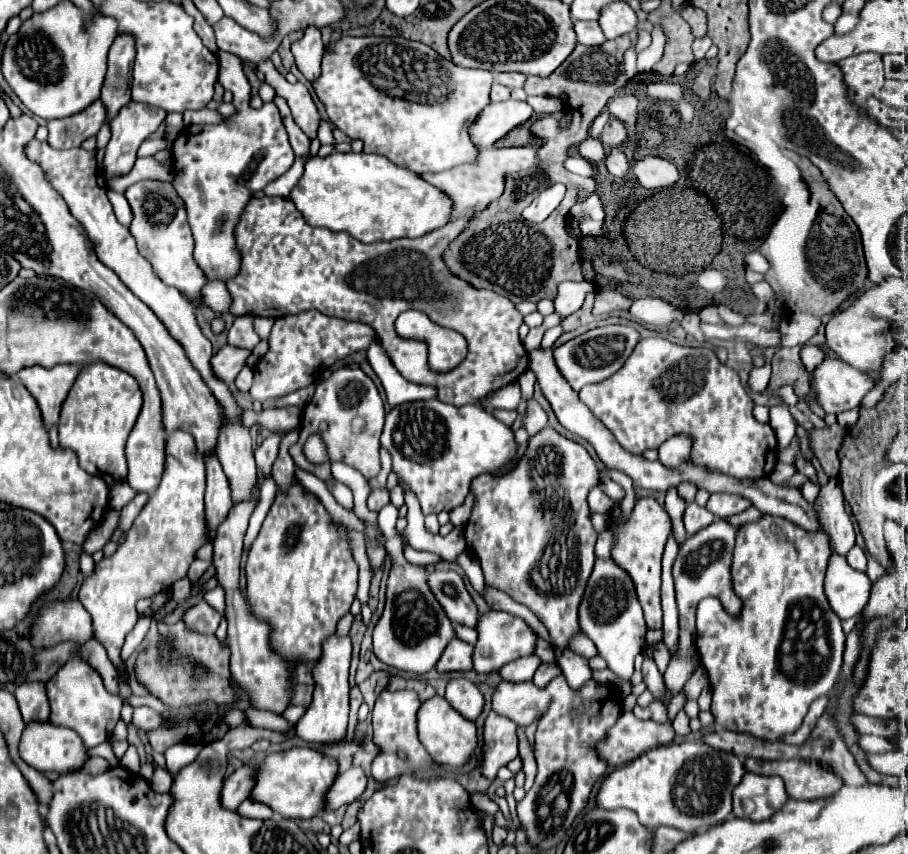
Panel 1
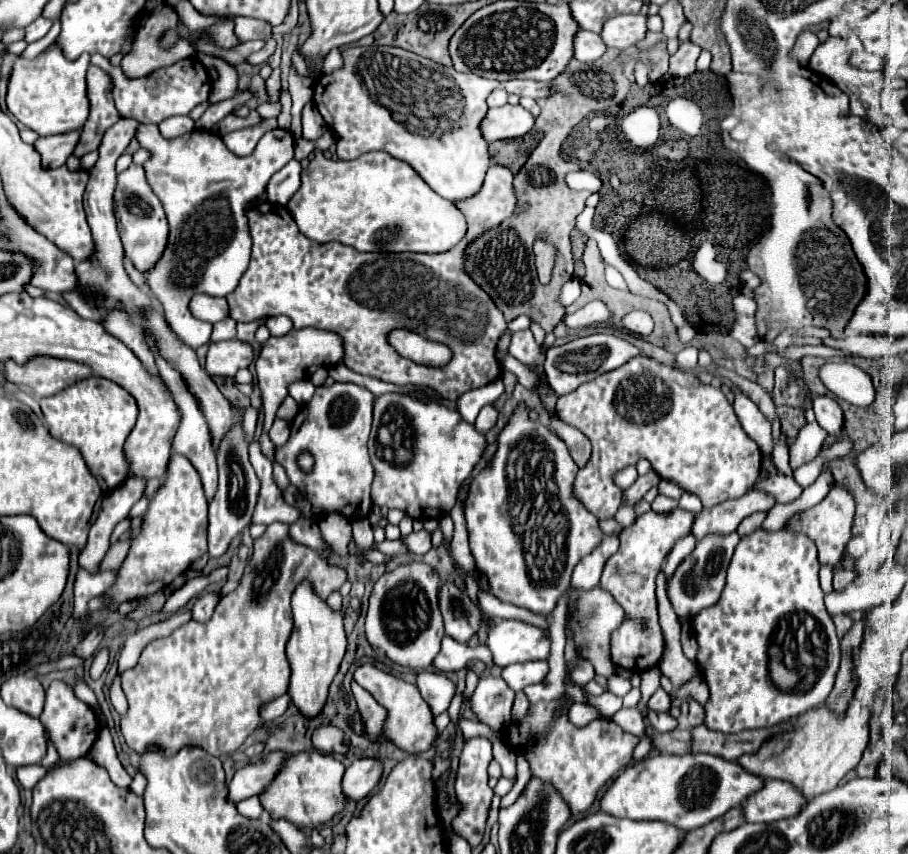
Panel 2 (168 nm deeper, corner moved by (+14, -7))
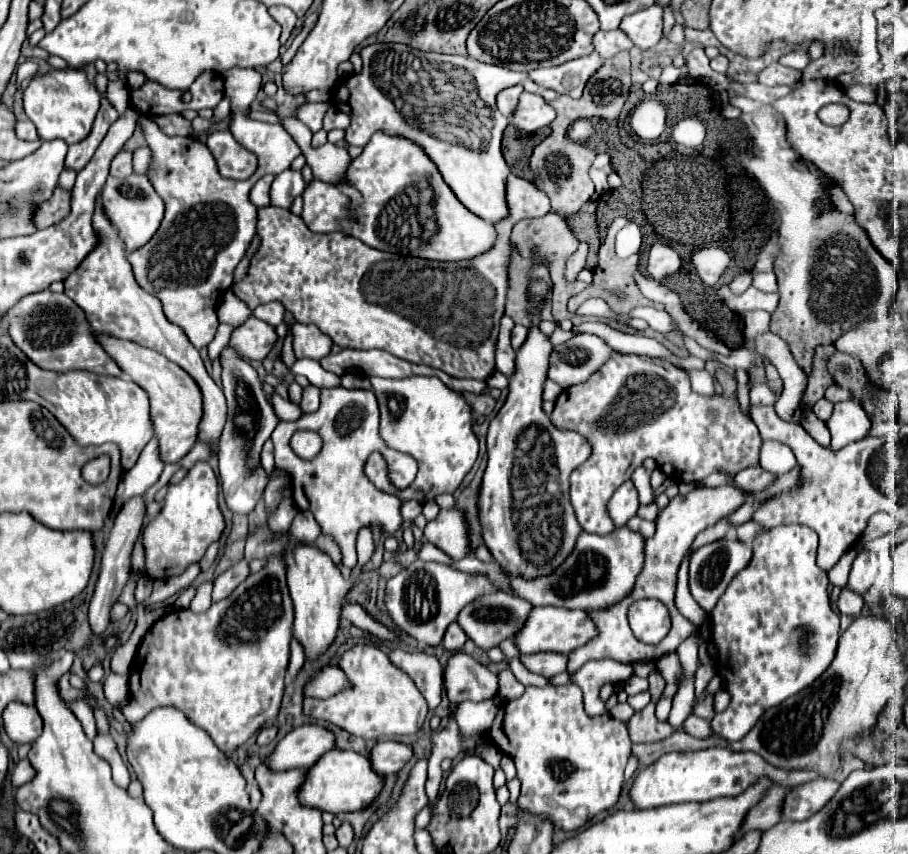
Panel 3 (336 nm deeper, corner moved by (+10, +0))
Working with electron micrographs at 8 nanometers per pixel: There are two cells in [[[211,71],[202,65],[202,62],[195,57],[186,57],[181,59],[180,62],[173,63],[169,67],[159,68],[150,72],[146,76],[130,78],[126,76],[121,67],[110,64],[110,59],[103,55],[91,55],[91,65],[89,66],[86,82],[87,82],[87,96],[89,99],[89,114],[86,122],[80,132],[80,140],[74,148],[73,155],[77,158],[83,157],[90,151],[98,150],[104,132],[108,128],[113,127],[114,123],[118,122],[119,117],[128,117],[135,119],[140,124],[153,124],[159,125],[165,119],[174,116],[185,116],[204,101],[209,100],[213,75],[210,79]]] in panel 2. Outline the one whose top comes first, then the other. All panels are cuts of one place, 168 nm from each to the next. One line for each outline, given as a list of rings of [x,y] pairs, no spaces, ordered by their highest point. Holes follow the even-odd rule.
[[[91,55],[91,64],[100,67],[110,75],[116,109],[123,118],[135,119],[140,124],[159,125],[165,119],[174,116],[185,116],[204,101],[209,100],[213,75],[195,57],[186,57],[169,67],[159,68],[146,76],[130,78],[126,76],[121,67],[110,64],[110,59],[103,55]]]
[[[93,64],[89,66],[87,77],[87,96],[89,114],[80,132],[80,140],[73,155],[83,157],[90,151],[98,150],[104,132],[118,122],[119,115],[113,95],[110,75]]]

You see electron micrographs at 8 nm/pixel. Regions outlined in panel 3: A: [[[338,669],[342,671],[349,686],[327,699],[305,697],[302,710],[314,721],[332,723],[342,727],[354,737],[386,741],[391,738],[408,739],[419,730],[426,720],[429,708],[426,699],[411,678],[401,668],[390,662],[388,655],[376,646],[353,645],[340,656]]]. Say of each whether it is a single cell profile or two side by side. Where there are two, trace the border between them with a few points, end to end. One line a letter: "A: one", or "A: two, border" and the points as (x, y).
A: one

